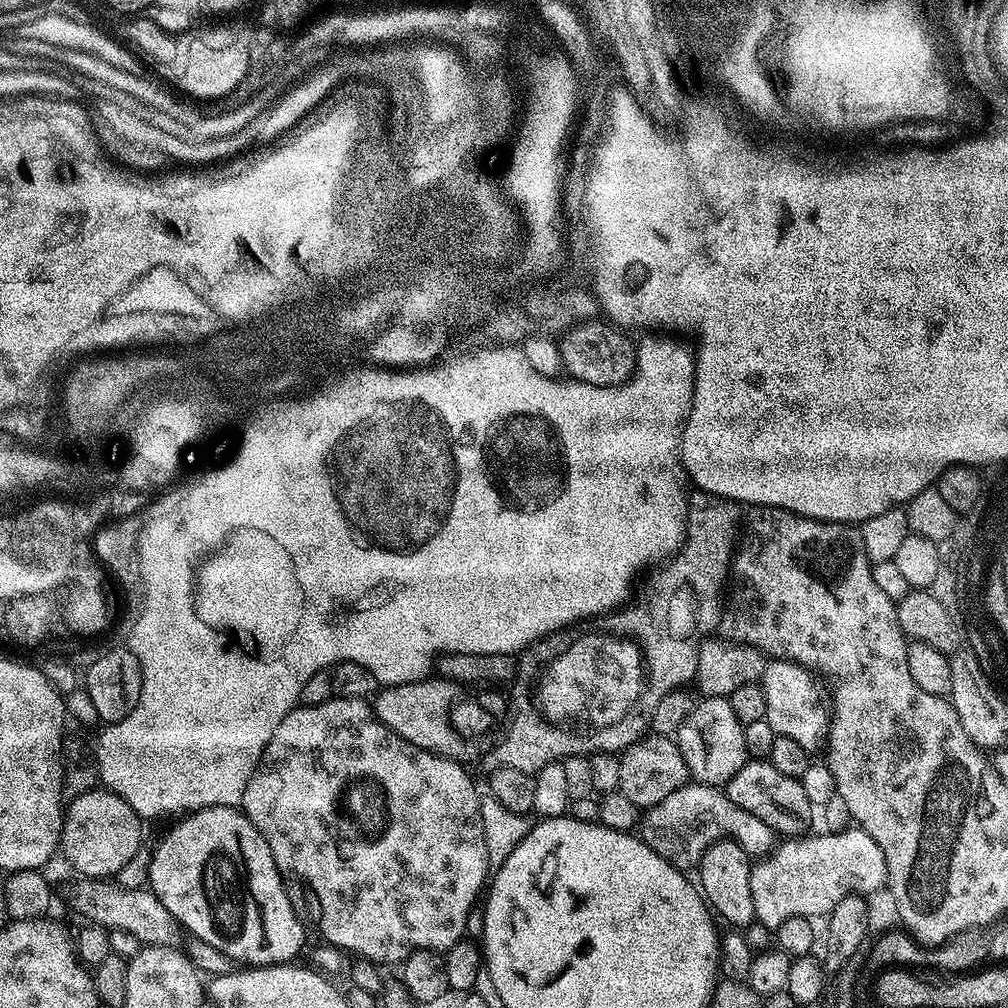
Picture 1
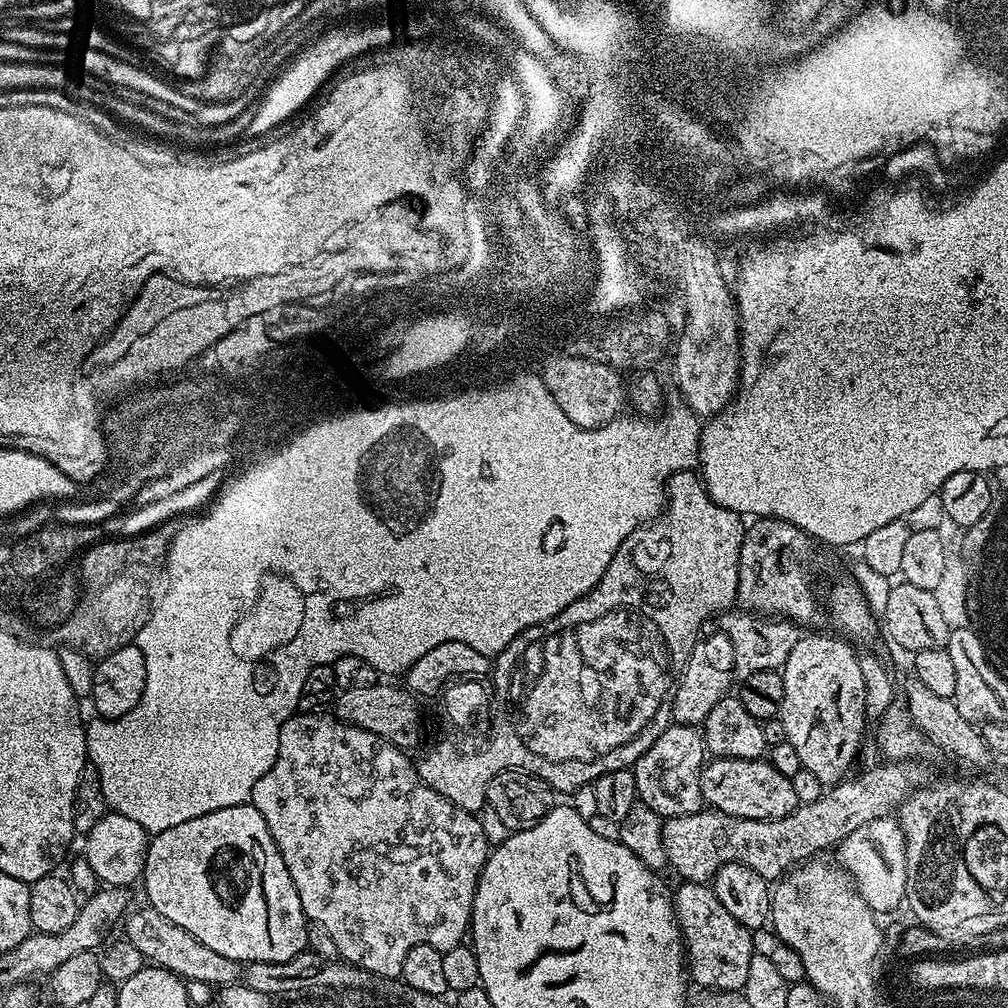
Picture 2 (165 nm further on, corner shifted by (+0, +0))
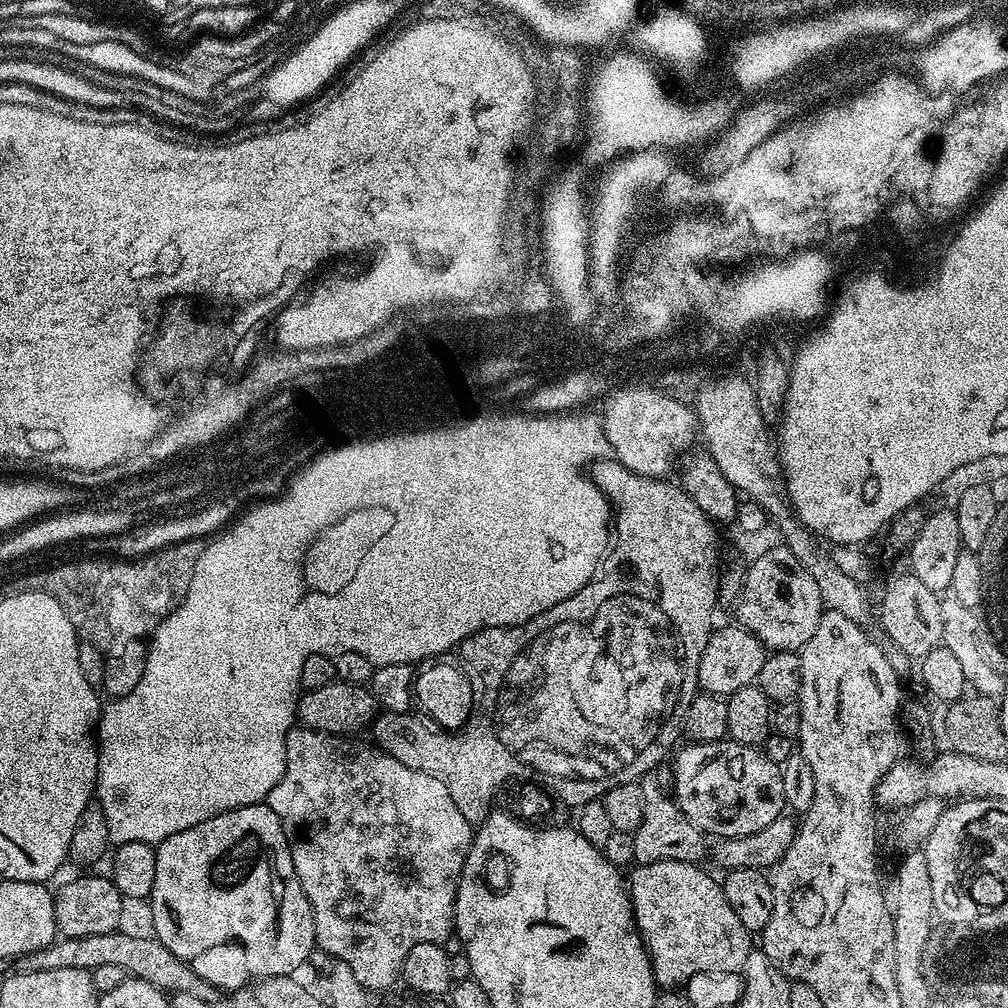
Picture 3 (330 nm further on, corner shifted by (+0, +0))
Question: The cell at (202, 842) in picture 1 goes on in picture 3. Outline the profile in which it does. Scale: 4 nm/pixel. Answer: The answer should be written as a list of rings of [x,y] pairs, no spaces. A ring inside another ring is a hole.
[[[261,802],[251,804],[250,806],[242,806],[235,808],[229,812],[219,812],[214,818],[206,818],[206,822],[198,822],[198,826],[190,826],[186,830],[178,830],[178,834],[170,834],[170,838],[166,838],[162,843],[155,845],[156,865],[154,866],[154,890],[150,897],[150,905],[152,904],[152,928],[155,939],[160,940],[166,946],[166,950],[170,950],[170,954],[177,956],[182,962],[186,962],[186,966],[190,966],[190,970],[194,970],[194,974],[198,974],[198,978],[206,978],[206,982],[210,982],[216,988],[221,990],[237,990],[262,979],[263,976],[290,976],[299,973],[299,968],[308,960],[308,955],[314,952],[316,948],[316,927],[314,926],[314,918],[312,917],[312,907],[306,898],[306,894],[302,890],[302,886],[298,882],[298,874],[294,870],[294,862],[292,855],[288,849],[288,839],[284,833],[282,822],[278,818],[278,814],[274,814],[274,810],[270,810],[267,803]]]

